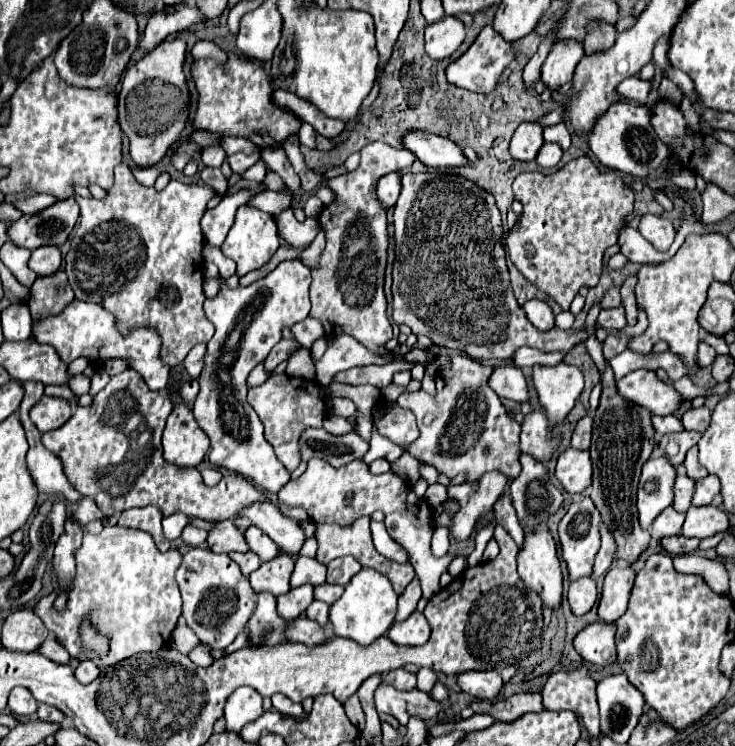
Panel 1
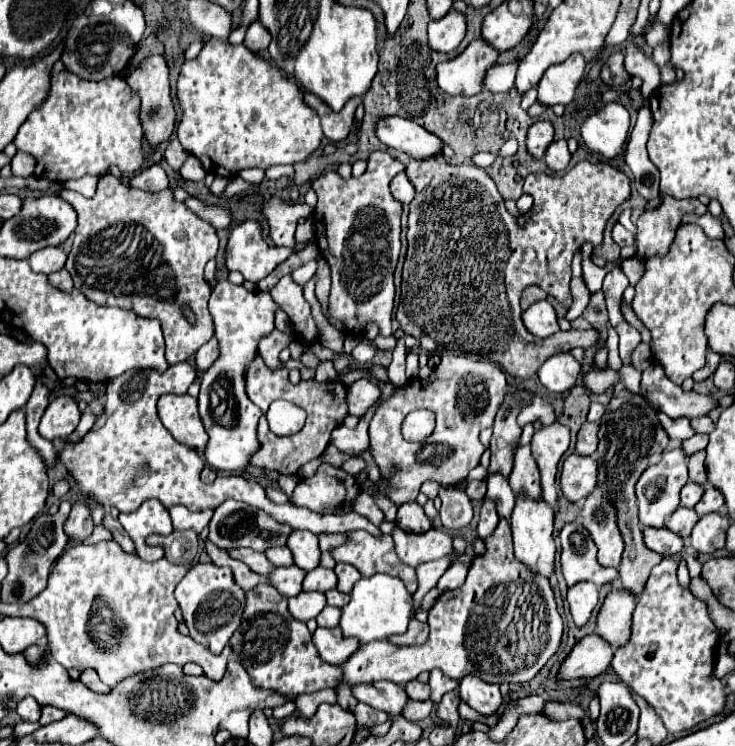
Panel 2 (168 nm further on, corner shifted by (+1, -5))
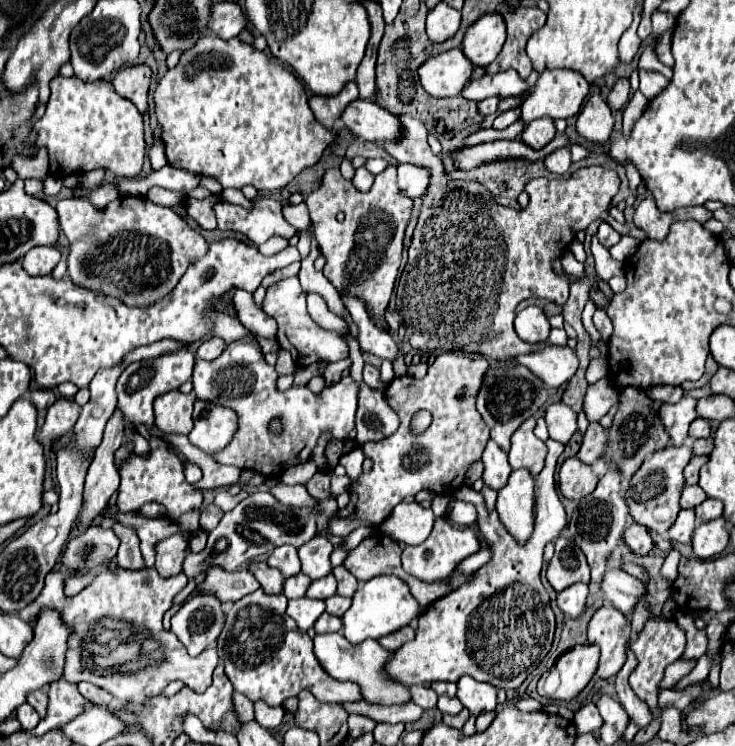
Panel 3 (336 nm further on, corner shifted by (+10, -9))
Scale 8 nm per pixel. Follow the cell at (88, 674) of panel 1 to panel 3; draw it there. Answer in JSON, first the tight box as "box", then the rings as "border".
{"box":[78,682,112,706],"border":[[[80,682],[78,688],[80,688],[80,694],[82,694],[90,704],[106,706],[106,704],[110,704],[110,700],[112,700],[112,694],[110,694],[110,692],[102,690],[102,688],[98,688],[98,686],[90,684],[90,682]]]}

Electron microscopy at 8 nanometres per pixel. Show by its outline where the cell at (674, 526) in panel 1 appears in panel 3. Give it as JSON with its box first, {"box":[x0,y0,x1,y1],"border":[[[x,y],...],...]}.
{"box":[668,510,694,544],"border":[[[680,510],[678,520],[674,522],[674,526],[668,530],[668,536],[672,542],[680,542],[680,544],[688,544],[692,540],[692,532],[694,532],[694,510]]]}

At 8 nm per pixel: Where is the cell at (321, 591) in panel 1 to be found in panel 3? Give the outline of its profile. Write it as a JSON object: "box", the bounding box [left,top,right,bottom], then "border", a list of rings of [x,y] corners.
{"box":[326,596,352,616],"border":[[[332,596],[326,600],[326,612],[334,614],[334,616],[342,616],[352,604],[352,598],[344,598],[344,596]]]}

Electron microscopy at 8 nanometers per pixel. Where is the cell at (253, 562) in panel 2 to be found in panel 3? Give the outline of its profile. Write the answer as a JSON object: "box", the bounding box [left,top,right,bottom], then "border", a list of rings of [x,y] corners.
{"box":[250,562,284,594],"border":[[[264,562],[252,564],[250,570],[252,570],[254,576],[258,578],[258,582],[262,584],[262,590],[266,590],[268,594],[282,594],[282,582],[284,582],[284,576],[280,574],[280,570],[270,568],[270,566],[264,564]]]}

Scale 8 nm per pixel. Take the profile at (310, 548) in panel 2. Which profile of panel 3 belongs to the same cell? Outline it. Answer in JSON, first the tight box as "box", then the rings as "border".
{"box":[298,536,334,580],"border":[[[314,536],[308,544],[298,548],[298,556],[302,562],[302,572],[306,576],[310,576],[312,580],[324,578],[326,574],[332,572],[332,564],[330,564],[330,554],[334,552],[334,546],[322,538],[322,536]]]}

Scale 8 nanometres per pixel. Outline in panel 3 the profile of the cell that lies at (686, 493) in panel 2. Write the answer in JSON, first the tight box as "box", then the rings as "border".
{"box":[680,486,706,508],"border":[[[684,486],[680,506],[682,508],[696,508],[702,500],[706,500],[706,494],[700,486]]]}

